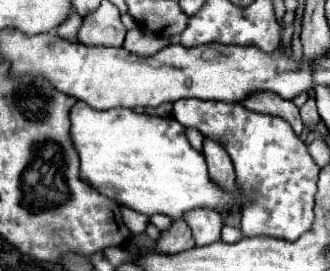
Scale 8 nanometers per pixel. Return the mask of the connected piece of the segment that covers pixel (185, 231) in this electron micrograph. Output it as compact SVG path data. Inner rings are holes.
M176 219L172 223L172 227L162 233L162 237L156 245L156 251L160 251L160 253L178 253L178 251L186 251L190 247L194 247L192 231L186 225L186 221Z

